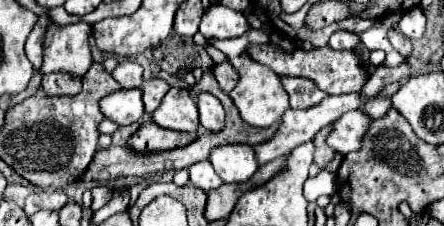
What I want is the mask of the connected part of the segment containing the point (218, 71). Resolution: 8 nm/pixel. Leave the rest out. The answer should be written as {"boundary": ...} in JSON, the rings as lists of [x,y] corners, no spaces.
{"boundary":[[[225,60],[225,62],[221,62],[221,64],[215,64],[211,72],[213,72],[215,80],[219,82],[219,86],[221,86],[221,90],[223,90],[225,94],[229,94],[229,92],[235,88],[237,80],[239,80],[237,72],[233,70],[233,66],[231,66],[227,60]]]}

